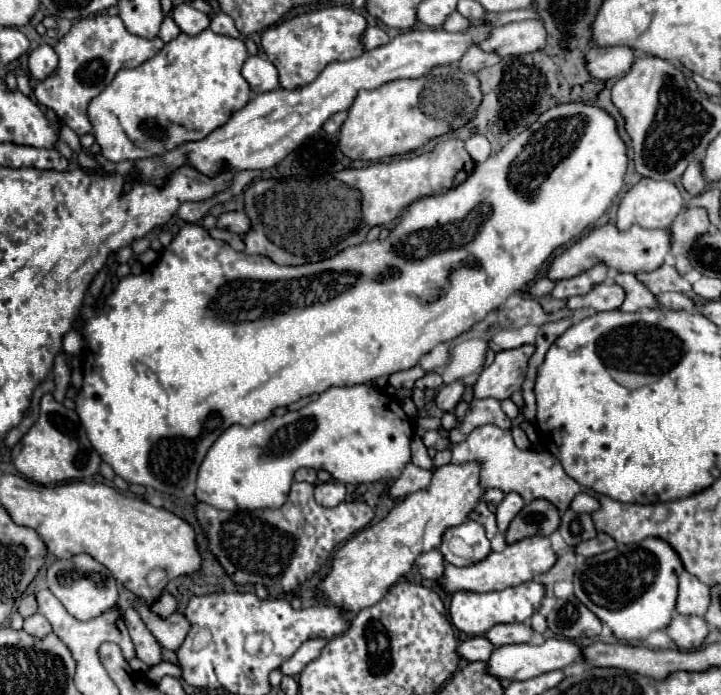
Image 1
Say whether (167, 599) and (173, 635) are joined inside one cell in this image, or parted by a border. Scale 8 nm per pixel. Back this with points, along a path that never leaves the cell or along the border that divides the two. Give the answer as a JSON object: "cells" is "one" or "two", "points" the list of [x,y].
{"cells":"two","points":[[151,606],[151,611],[153,611],[153,613],[156,616],[159,616],[161,619],[166,619],[168,616],[174,615],[177,612]]}

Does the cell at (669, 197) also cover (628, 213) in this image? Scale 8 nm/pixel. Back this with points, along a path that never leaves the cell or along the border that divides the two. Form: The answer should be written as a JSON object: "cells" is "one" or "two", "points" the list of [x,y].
{"cells":"one","points":[[635,198]]}

